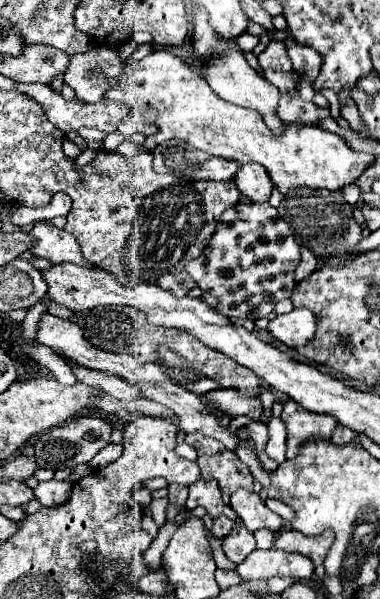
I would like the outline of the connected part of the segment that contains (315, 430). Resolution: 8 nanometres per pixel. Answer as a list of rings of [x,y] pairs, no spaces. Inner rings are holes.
[[[289,399],[283,405],[283,421],[287,425],[287,459],[293,461],[299,449],[311,439],[331,439],[337,421],[329,415],[305,411],[299,403]]]

